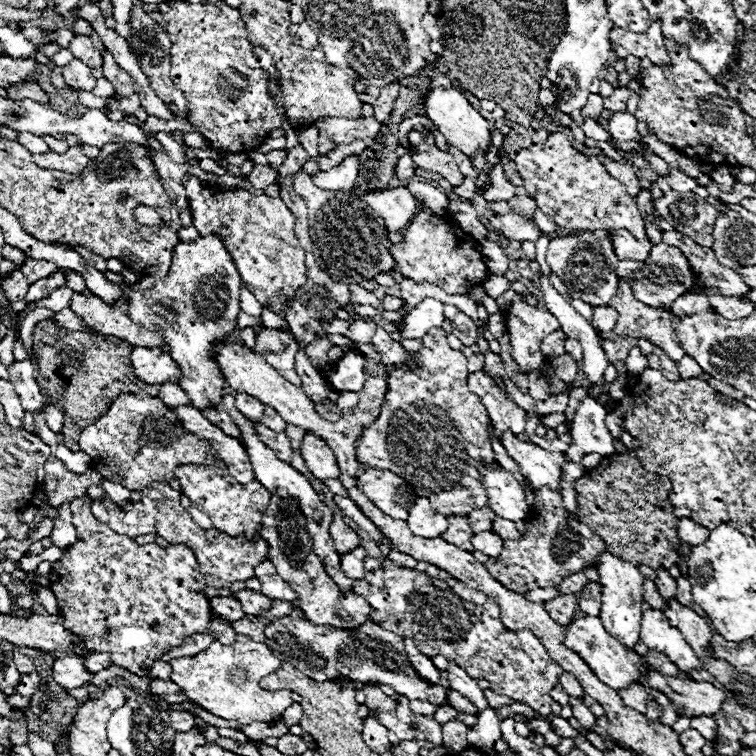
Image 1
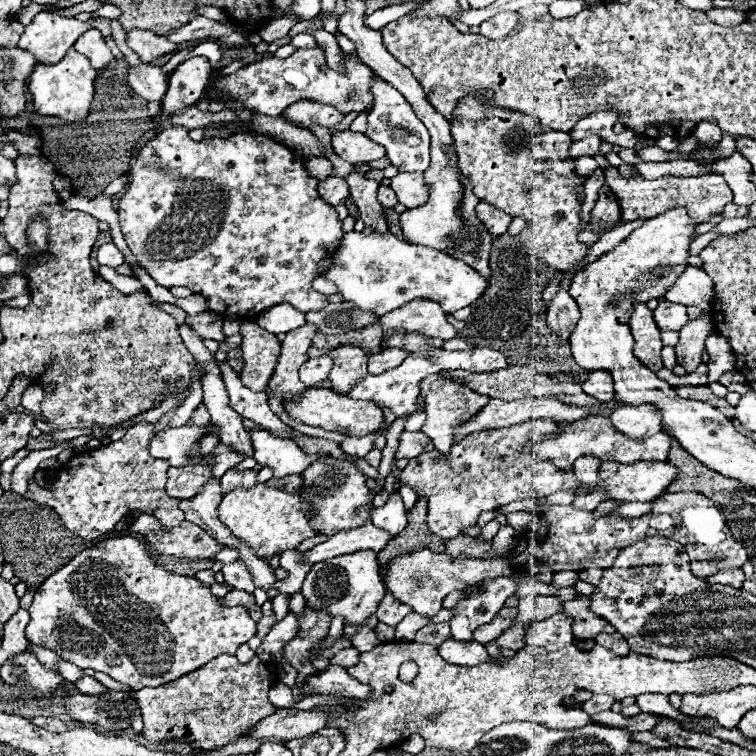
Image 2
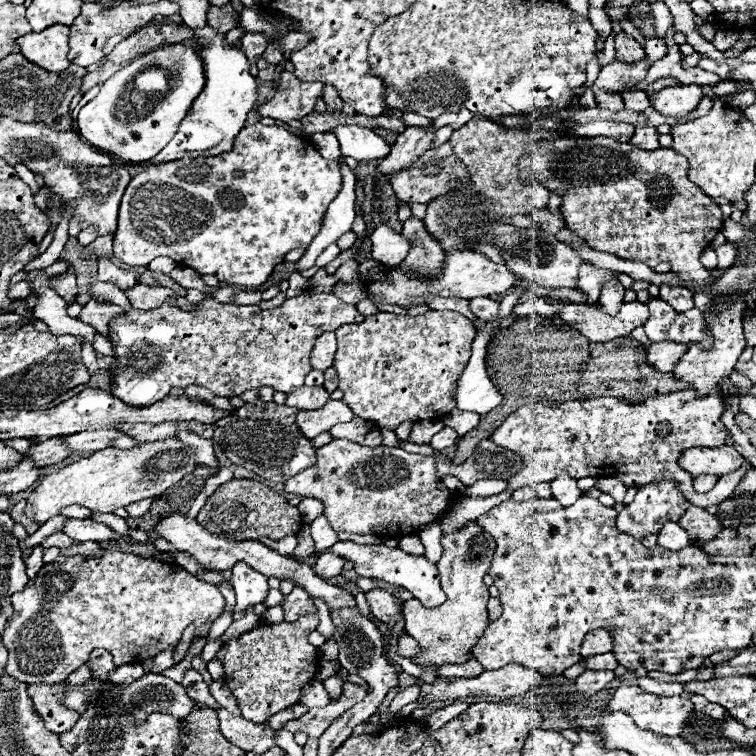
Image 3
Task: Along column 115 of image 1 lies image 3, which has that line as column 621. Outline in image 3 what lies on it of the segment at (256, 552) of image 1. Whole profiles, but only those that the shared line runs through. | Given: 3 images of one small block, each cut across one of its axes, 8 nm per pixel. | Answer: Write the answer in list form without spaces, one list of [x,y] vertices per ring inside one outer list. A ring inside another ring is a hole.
[[[654,480],[654,482],[646,484],[646,486],[642,486],[638,490],[636,498],[618,512],[616,526],[618,526],[618,530],[622,530],[626,534],[632,534],[632,536],[638,536],[642,540],[648,534],[658,532],[658,528],[662,528],[662,524],[666,524],[668,520],[678,522],[682,512],[686,512],[686,508],[690,508],[690,502],[676,490],[674,482],[670,482],[670,480]]]

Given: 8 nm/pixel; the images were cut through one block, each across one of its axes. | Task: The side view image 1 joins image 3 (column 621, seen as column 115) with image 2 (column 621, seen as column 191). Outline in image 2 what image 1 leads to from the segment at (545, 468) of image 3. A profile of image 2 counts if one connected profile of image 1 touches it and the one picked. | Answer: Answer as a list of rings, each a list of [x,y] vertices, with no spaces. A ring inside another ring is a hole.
[[[588,416],[582,420],[576,420],[568,424],[566,428],[560,428],[556,438],[546,438],[540,442],[528,442],[522,448],[524,452],[534,452],[542,456],[546,462],[558,466],[558,468],[570,468],[576,458],[580,456],[594,456],[600,458],[602,462],[620,462],[620,464],[632,464],[640,460],[668,460],[668,450],[670,450],[670,438],[664,432],[658,432],[650,438],[644,440],[632,440],[624,434],[620,434],[612,424],[610,418],[606,416]]]

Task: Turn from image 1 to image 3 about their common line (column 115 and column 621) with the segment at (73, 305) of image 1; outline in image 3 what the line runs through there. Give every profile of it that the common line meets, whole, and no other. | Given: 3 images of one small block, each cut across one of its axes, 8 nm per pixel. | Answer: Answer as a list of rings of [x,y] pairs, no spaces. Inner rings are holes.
[[[568,302],[560,312],[566,324],[582,332],[590,342],[610,342],[618,336],[628,336],[634,328],[642,326],[648,320],[648,308],[644,302],[624,302],[616,316],[602,312],[596,306]]]

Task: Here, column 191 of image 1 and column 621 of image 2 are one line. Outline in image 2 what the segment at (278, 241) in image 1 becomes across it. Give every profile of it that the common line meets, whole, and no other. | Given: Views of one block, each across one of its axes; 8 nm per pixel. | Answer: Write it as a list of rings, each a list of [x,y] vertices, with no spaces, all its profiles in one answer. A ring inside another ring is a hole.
[[[606,166],[604,170],[606,170],[606,180],[612,186],[612,190],[620,202],[624,222],[632,222],[636,218],[650,218],[650,216],[658,216],[670,208],[688,206],[688,216],[696,224],[704,224],[710,218],[714,218],[716,214],[720,214],[724,204],[732,202],[732,190],[724,182],[722,174],[700,174],[700,176],[692,176],[692,178],[662,176],[656,180],[646,180],[642,176],[622,178],[612,166]]]

